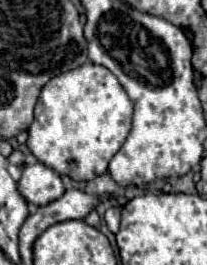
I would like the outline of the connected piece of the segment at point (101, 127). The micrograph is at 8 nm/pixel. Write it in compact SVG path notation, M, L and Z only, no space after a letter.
M84 63L68 73L52 77L44 85L40 99L36 103L36 117L28 129L26 145L42 165L50 167L60 177L68 177L72 181L92 181L108 173L108 163L128 137L130 121L132 121L132 101L130 97L126 97L126 91L118 83L118 79L102 65Z

